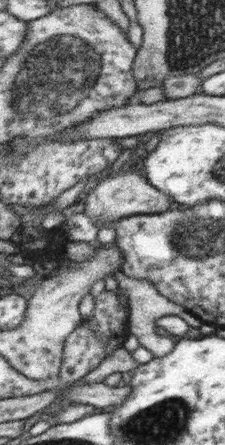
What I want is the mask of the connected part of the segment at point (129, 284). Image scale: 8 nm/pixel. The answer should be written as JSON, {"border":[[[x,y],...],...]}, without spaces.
{"border":[[[116,271],[113,273],[113,279],[117,281],[120,289],[126,291],[128,298],[127,329],[130,331],[131,335],[134,335],[137,338],[140,347],[149,351],[152,358],[163,357],[167,355],[167,353],[171,352],[173,347],[175,347],[174,342],[171,340],[171,335],[157,335],[155,332],[156,319],[159,319],[159,317],[165,315],[177,315],[190,323],[191,326],[199,327],[199,325],[201,325],[201,321],[199,321],[197,318],[193,319],[190,312],[181,305],[173,303],[166,297],[163,297],[162,294],[158,292],[154,284],[148,279],[131,279],[124,276],[122,273],[116,273]]]}

